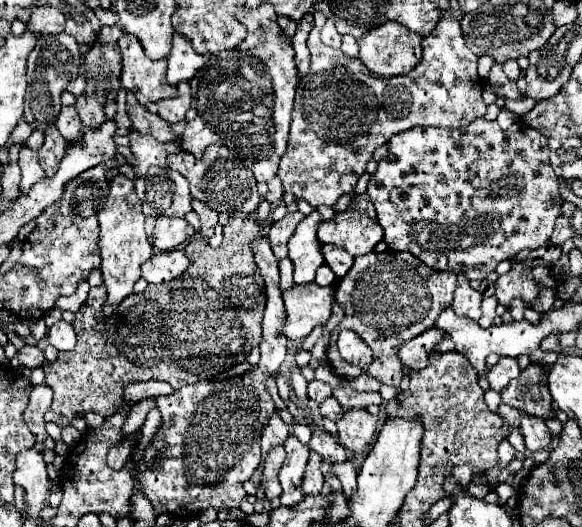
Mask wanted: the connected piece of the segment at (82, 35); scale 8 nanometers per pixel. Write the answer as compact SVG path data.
M67 17L65 33L73 35L73 37L77 39L77 43L91 43L93 37L95 37L89 21L85 21L85 23L75 23L75 21L71 21L71 17Z

